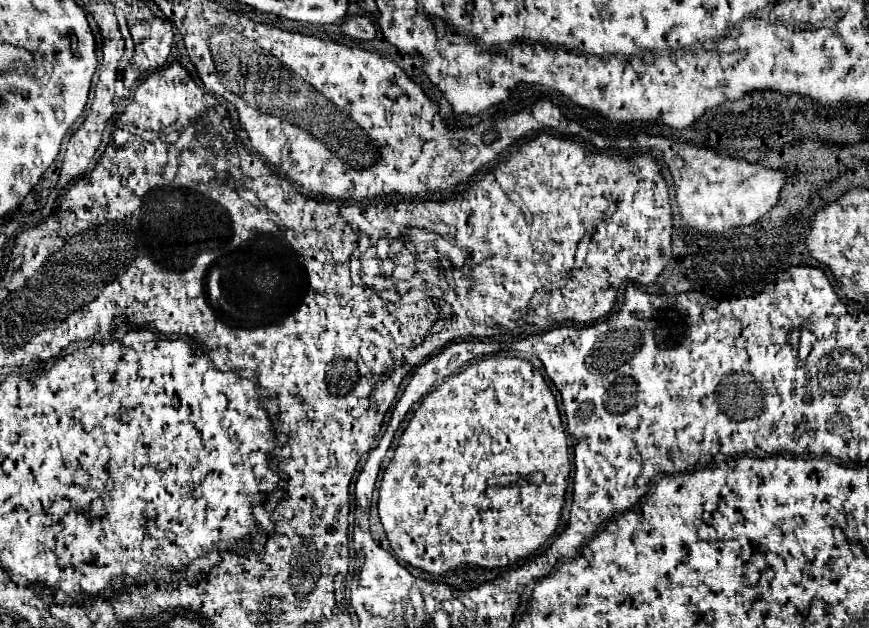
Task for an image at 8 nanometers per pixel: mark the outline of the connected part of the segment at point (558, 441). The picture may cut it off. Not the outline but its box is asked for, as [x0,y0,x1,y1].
[378,357,570,575]

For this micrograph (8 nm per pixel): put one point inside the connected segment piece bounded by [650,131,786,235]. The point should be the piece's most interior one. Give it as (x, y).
(714, 192)

